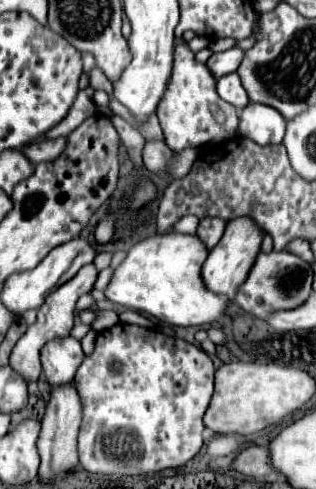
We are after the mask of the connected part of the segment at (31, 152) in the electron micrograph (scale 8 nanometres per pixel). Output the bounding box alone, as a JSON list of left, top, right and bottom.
[23,137,67,165]

